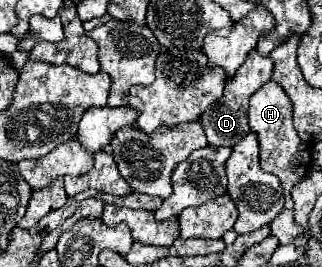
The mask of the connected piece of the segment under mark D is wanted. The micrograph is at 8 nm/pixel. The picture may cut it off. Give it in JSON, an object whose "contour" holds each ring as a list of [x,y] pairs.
{"contour":[[[254,50],[254,54],[250,54],[250,58],[246,58],[246,62],[238,68],[234,78],[230,82],[226,82],[224,96],[218,102],[214,102],[214,106],[210,106],[210,110],[206,110],[200,118],[200,124],[204,126],[204,132],[206,132],[210,146],[216,146],[216,148],[218,146],[236,146],[250,132],[250,128],[248,128],[248,100],[270,78],[272,78],[270,56],[260,56]]]}

